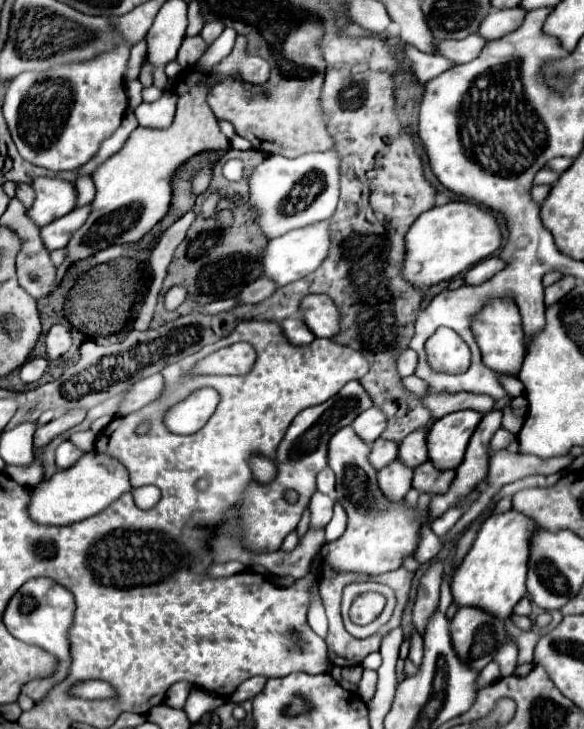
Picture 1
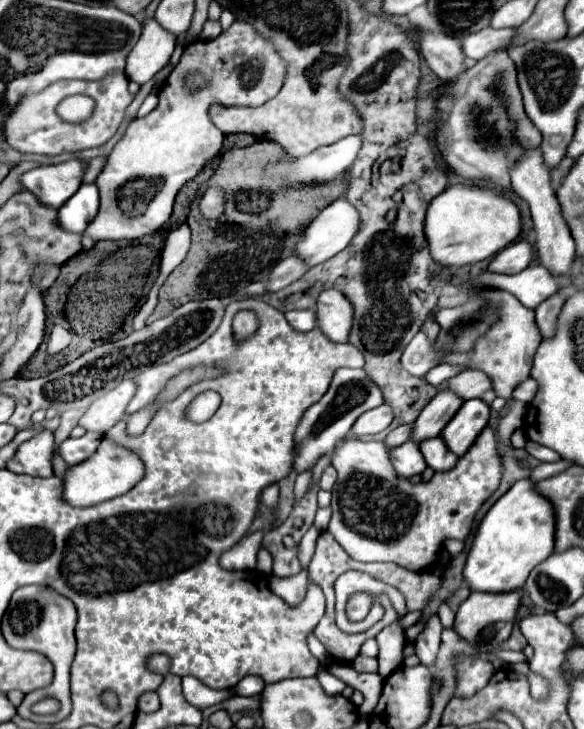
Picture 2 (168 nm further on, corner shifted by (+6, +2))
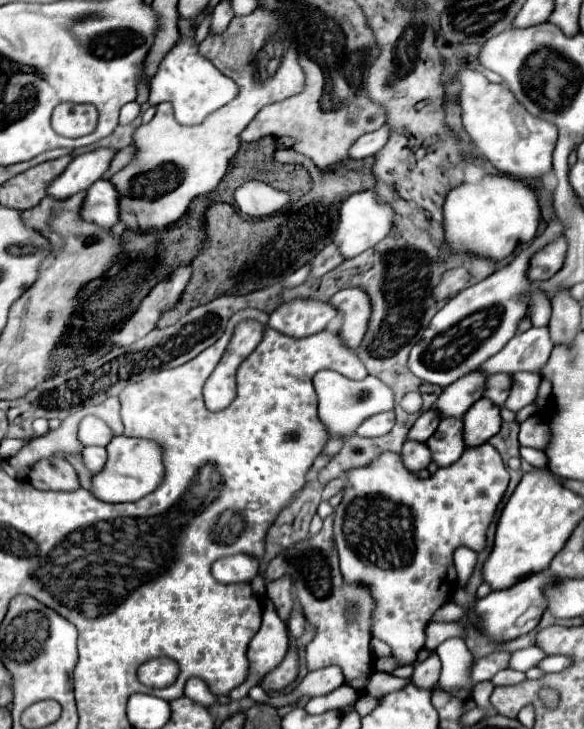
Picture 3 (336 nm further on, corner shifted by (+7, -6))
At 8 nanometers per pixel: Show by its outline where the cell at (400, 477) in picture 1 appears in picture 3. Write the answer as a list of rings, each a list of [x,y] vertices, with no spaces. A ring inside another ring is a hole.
[[[407,440],[403,446],[403,462],[411,472],[419,472],[431,464],[431,450],[427,448],[425,442],[417,440]]]

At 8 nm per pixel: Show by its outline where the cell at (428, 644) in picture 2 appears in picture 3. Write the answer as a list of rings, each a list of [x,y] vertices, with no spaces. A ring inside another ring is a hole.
[[[431,654],[425,662],[415,664],[415,672],[411,676],[411,682],[417,684],[417,688],[433,690],[433,686],[439,680],[439,672],[441,672],[441,660],[437,654]]]

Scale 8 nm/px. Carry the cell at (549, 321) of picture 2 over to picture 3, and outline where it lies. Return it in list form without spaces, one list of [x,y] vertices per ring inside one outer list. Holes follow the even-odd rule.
[[[529,328],[527,332],[521,332],[513,336],[501,352],[491,356],[485,364],[479,366],[485,374],[497,374],[497,372],[535,372],[539,374],[543,364],[547,364],[551,356],[553,344],[549,338],[549,328]]]

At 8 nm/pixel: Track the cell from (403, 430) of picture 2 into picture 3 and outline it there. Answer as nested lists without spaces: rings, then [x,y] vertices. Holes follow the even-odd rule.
[[[429,408],[427,412],[423,412],[417,422],[413,424],[413,428],[409,430],[409,440],[429,440],[431,434],[435,432],[435,428],[439,426],[439,414],[435,412],[435,408]]]

